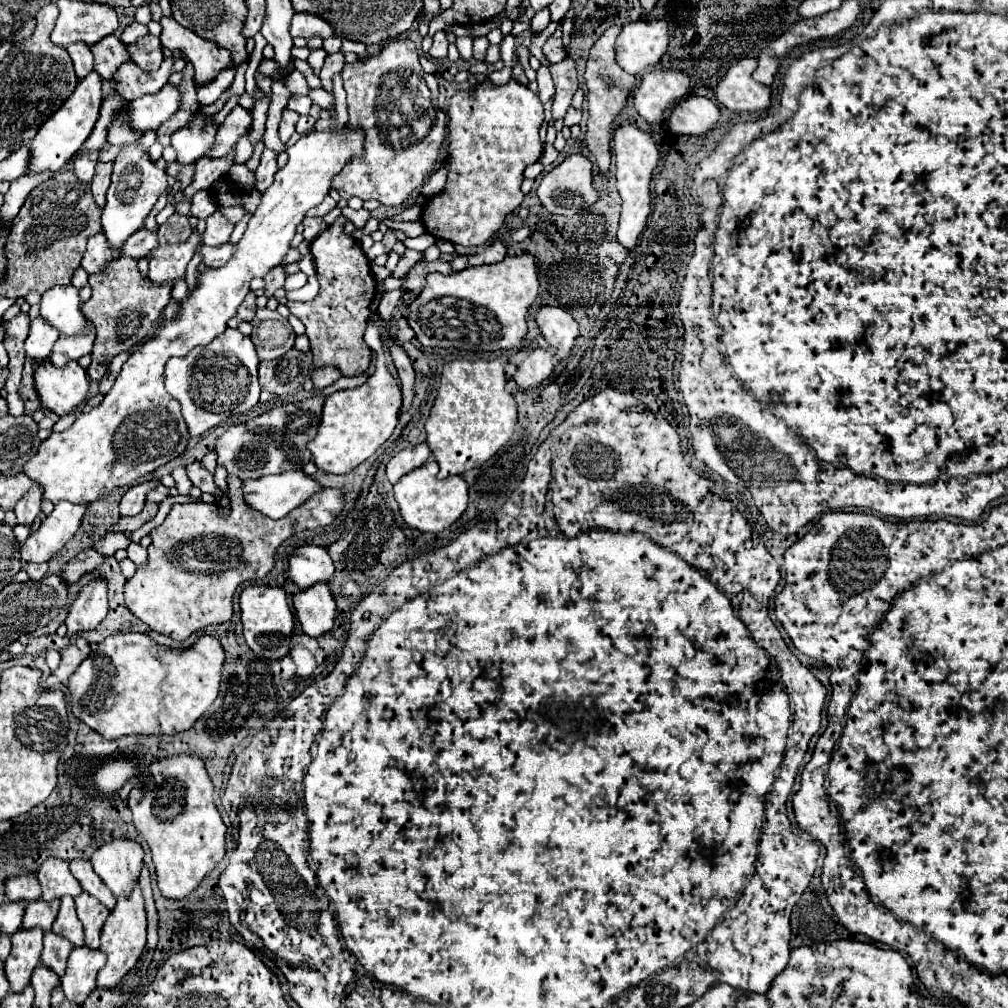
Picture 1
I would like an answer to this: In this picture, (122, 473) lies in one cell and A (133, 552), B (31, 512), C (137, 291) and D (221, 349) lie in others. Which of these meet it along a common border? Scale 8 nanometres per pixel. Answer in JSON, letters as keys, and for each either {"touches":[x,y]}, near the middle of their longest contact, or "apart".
{"A":"apart","B":{"touches":[39,489]},"C":{"touches":[150,337]},"D":{"touches":[164,378]}}

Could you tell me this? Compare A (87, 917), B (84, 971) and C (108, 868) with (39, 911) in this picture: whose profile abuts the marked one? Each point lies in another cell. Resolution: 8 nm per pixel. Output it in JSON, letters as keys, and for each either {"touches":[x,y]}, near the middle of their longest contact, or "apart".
{"A":"apart","B":"apart","C":"apart"}

